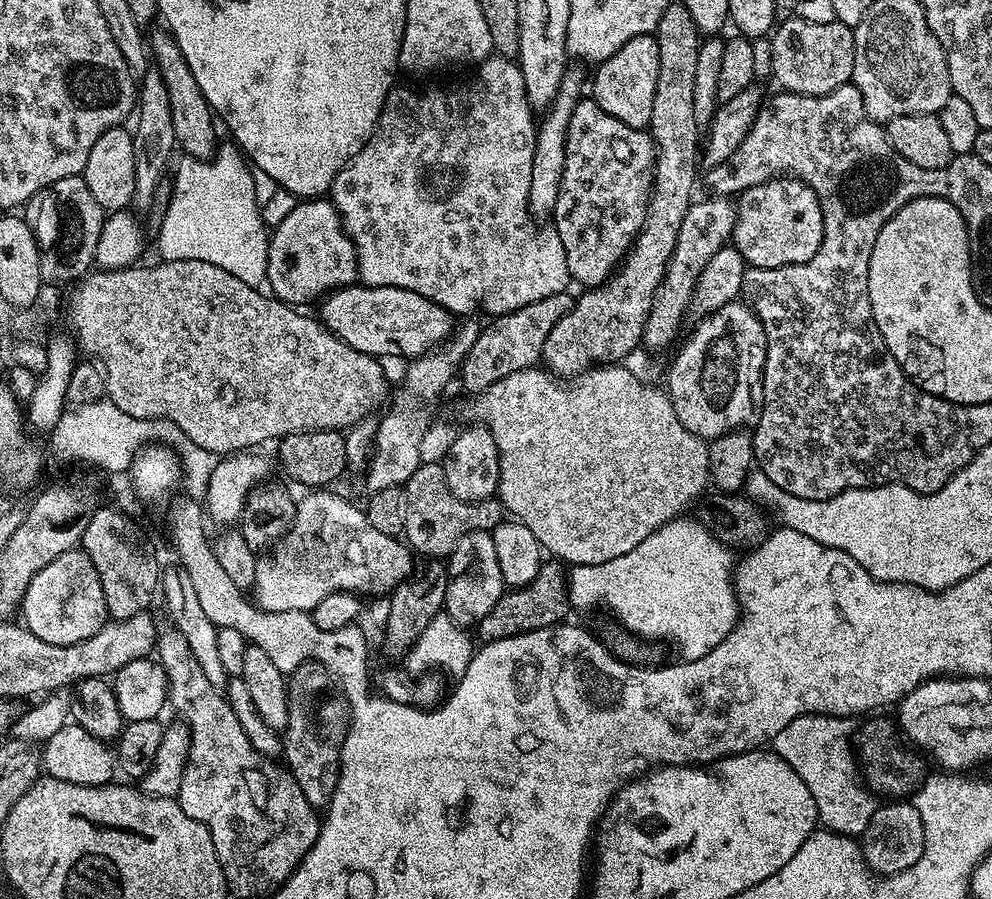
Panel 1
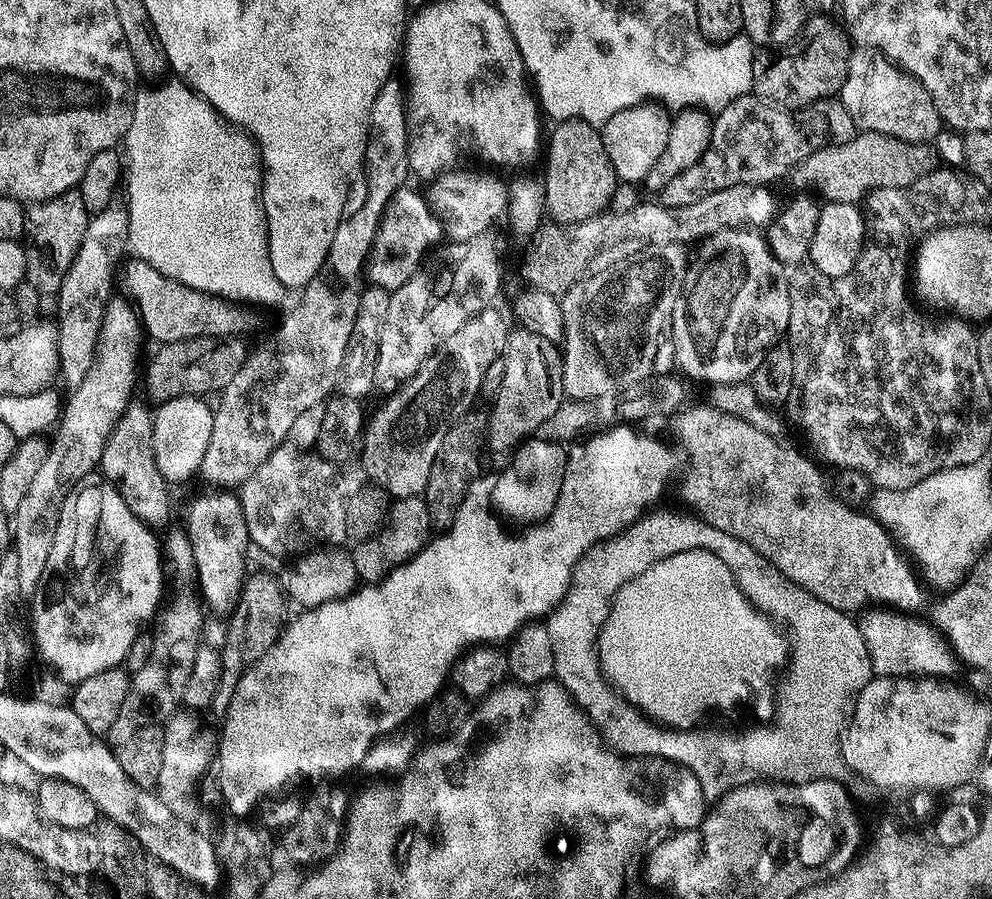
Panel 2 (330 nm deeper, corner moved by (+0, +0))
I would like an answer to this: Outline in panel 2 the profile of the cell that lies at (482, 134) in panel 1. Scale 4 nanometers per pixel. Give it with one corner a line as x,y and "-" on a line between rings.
445,170
442,175
435,177
431,181
432,184
426,191
426,199
428,204
436,213
436,217
444,226
444,236
453,240
453,245
459,246
467,244
468,241
485,235
489,231
488,228
496,219
503,217
508,211
508,197
510,188
507,183
505,185
498,177
497,173
492,170
480,170
484,172
460,172
461,170

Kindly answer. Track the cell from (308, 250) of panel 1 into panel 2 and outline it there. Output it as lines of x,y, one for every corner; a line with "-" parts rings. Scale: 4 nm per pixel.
411,186
400,188
390,198
390,202
384,207
384,216
380,219
380,229
372,243
372,252
368,256
368,267
366,269
366,280
369,285
377,288
384,288
388,293
399,290
410,278
421,271
420,259
424,256
424,251
431,244
436,244
444,236
444,226
441,224
436,213
428,204
423,195
420,196

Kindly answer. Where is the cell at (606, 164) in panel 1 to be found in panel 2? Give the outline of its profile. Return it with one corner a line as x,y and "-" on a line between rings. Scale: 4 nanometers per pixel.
561,120
555,125
552,138
547,139
548,170
542,175
544,185
544,206
547,215
557,224
580,224
601,215
611,205
612,195
616,192
618,181
616,171
606,154
606,146
601,129
584,120

